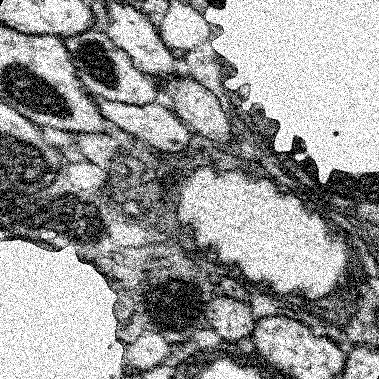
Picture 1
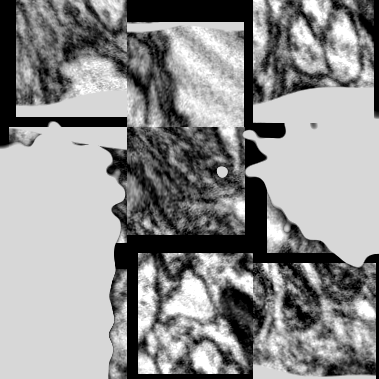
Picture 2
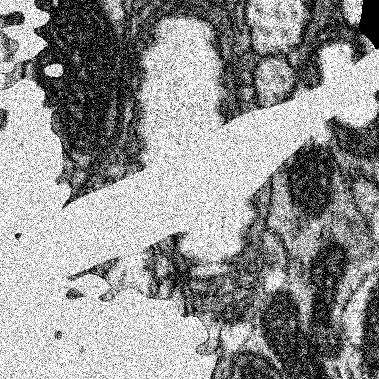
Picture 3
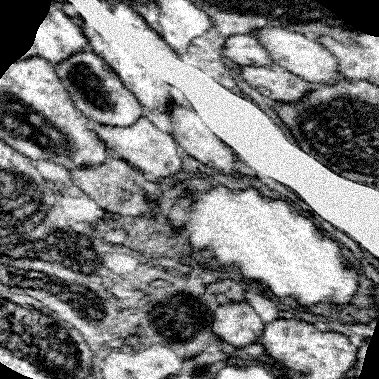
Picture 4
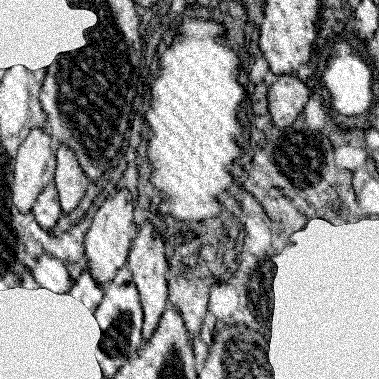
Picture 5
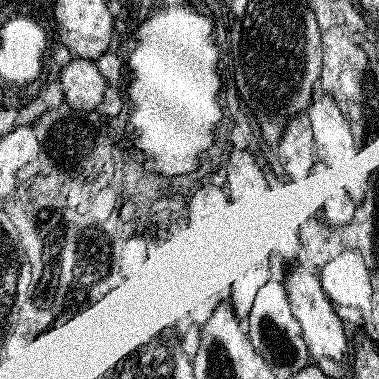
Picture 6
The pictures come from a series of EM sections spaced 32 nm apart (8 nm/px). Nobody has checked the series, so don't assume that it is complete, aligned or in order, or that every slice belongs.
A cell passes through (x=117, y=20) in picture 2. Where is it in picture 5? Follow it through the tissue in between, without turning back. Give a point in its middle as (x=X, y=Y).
(x=148, y=263)

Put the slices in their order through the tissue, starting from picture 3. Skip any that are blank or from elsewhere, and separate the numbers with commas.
3, 5, 1, 6, 4, 2

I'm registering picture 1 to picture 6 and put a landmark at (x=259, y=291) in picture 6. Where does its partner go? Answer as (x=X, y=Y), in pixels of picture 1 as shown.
(x=140, y=105)

